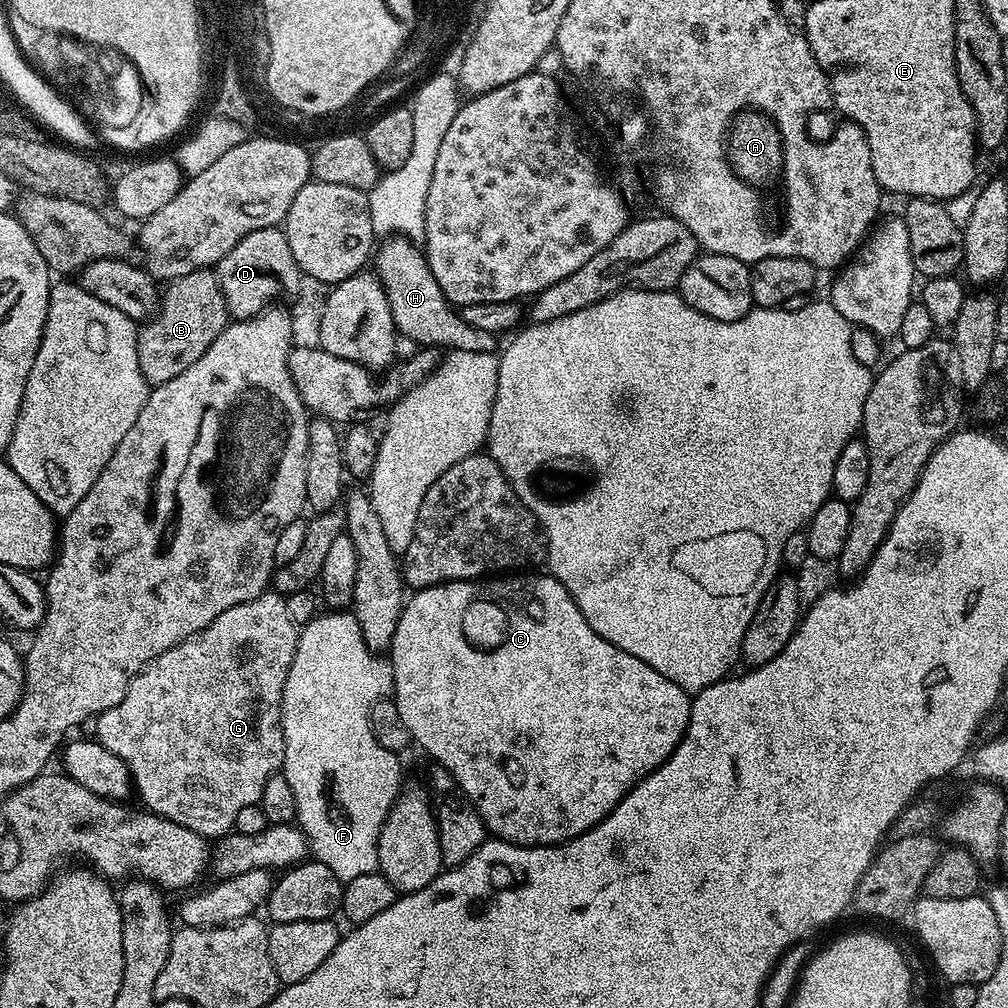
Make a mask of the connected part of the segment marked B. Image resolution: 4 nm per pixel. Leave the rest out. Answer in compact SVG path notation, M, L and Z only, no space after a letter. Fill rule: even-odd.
M212 268L194 270L182 278L171 281L163 289L159 312L147 321L136 334L138 366L149 385L155 386L162 382L170 382L170 378L178 378L178 374L182 374L182 370L186 370L186 366L198 362L198 358L202 358L202 354L206 354L206 350L210 350L214 338L218 338L218 334L222 334L222 330L228 323L230 323L230 317L224 296L220 293L220 279L216 277Z

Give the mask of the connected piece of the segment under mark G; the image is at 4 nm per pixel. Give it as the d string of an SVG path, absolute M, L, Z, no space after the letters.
M266 590L256 600L242 602L238 606L230 606L230 610L222 610L210 626L206 626L195 636L186 638L178 646L158 654L149 662L139 674L132 679L122 702L110 710L100 713L95 717L95 739L110 754L118 754L122 762L132 775L135 795L140 795L140 800L147 811L156 816L166 818L170 822L178 822L178 826L186 826L186 830L194 830L205 838L219 838L229 835L234 829L234 818L246 806L259 804L262 798L262 789L266 782L270 782L272 776L277 775L284 766L284 727L282 726L282 694L286 686L286 678L290 674L290 662L294 662L294 650L296 649L296 637L298 625L290 618L286 610L286 599L275 590Z

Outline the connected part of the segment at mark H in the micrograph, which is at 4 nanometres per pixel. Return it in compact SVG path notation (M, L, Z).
M395 236L387 237L381 244L374 256L374 270L386 290L397 331L403 337L405 335L422 346L444 347L444 350L471 350L475 353L497 351L500 344L497 335L470 326L445 299L423 251L413 241L408 237Z

